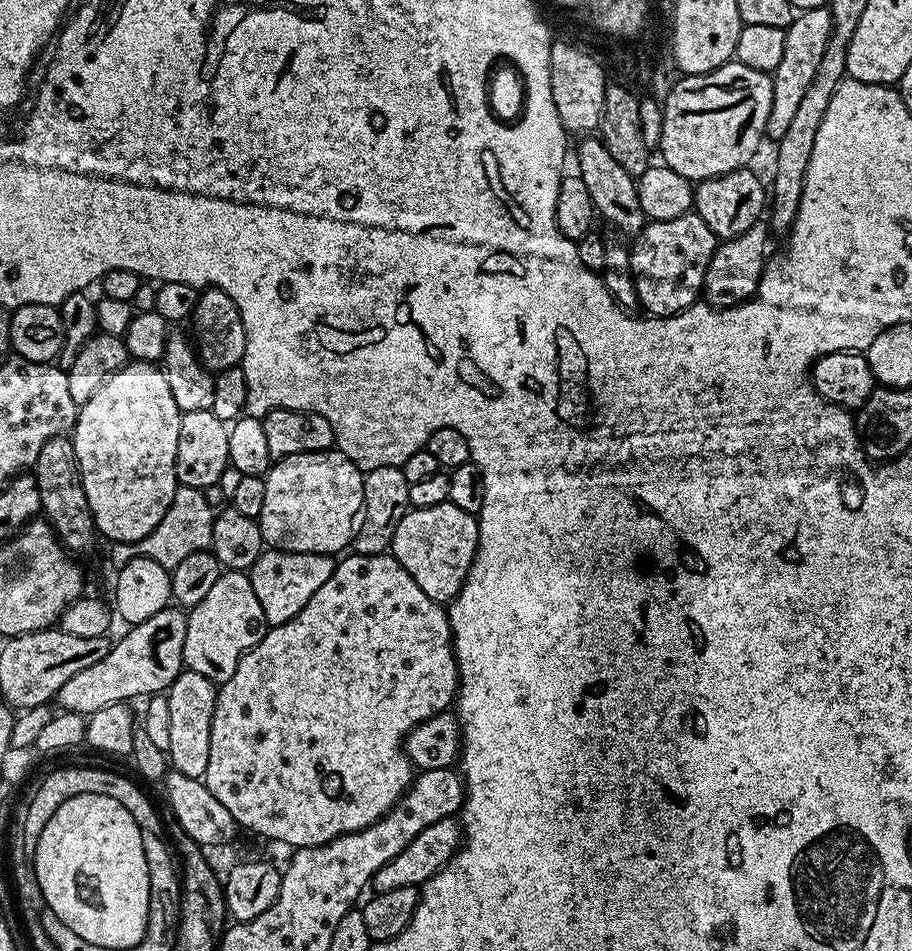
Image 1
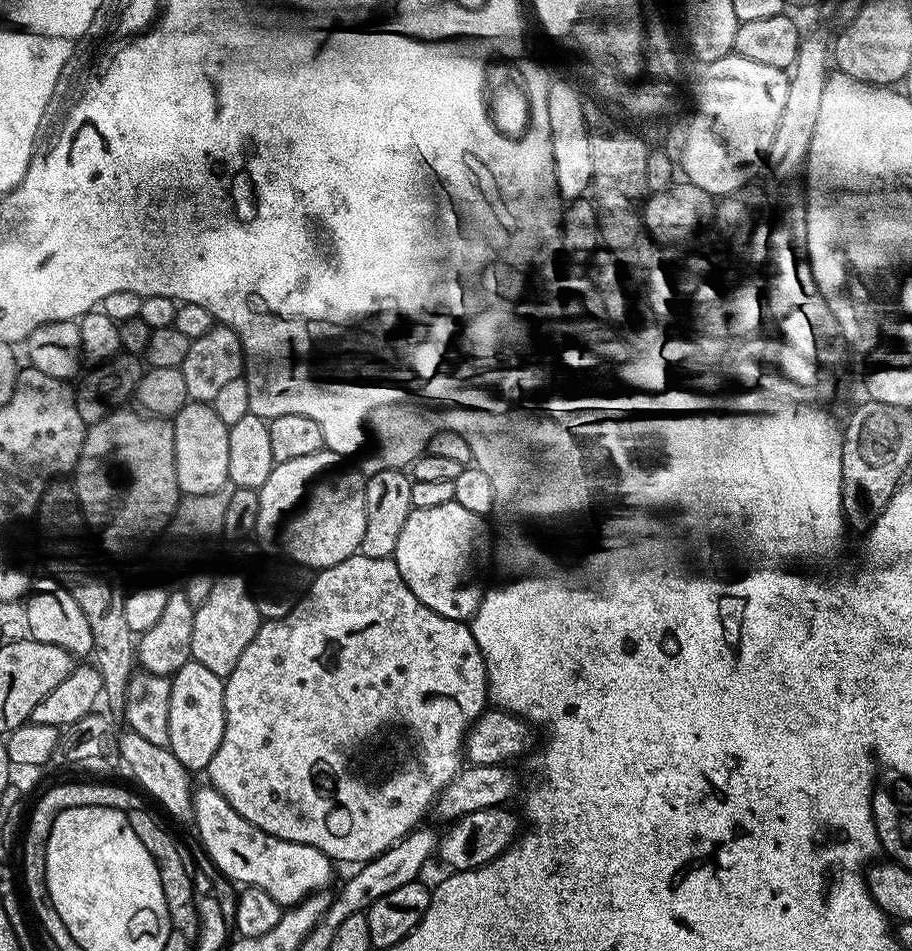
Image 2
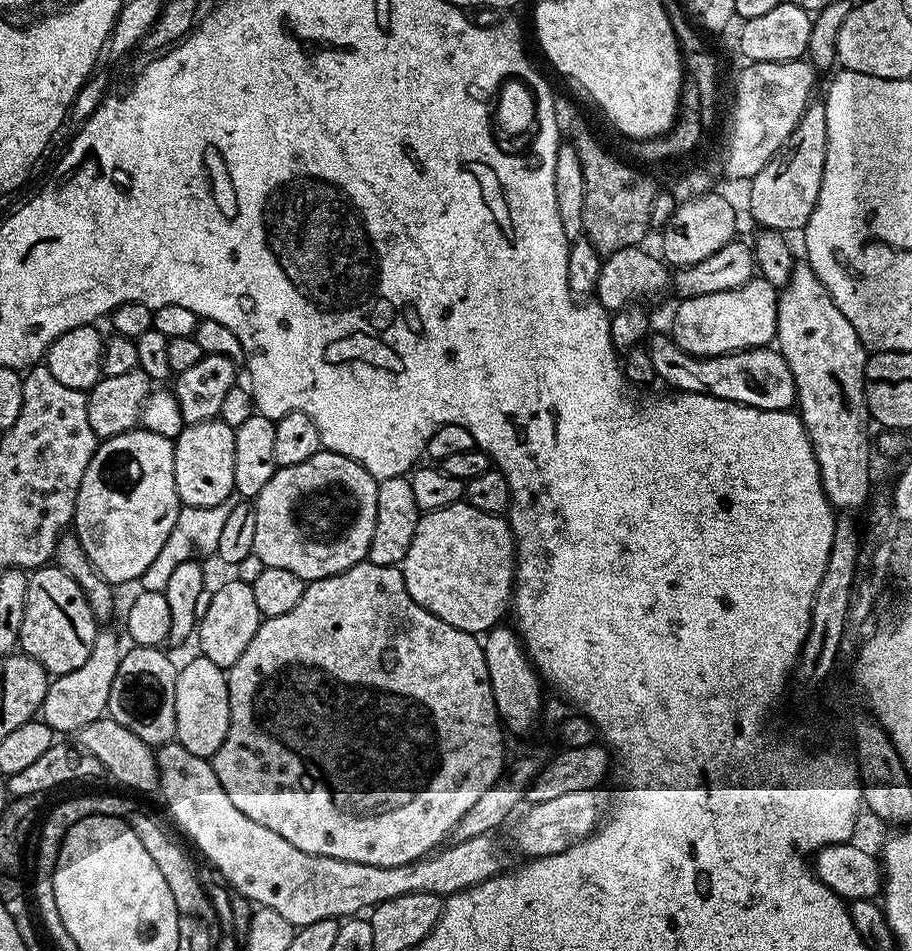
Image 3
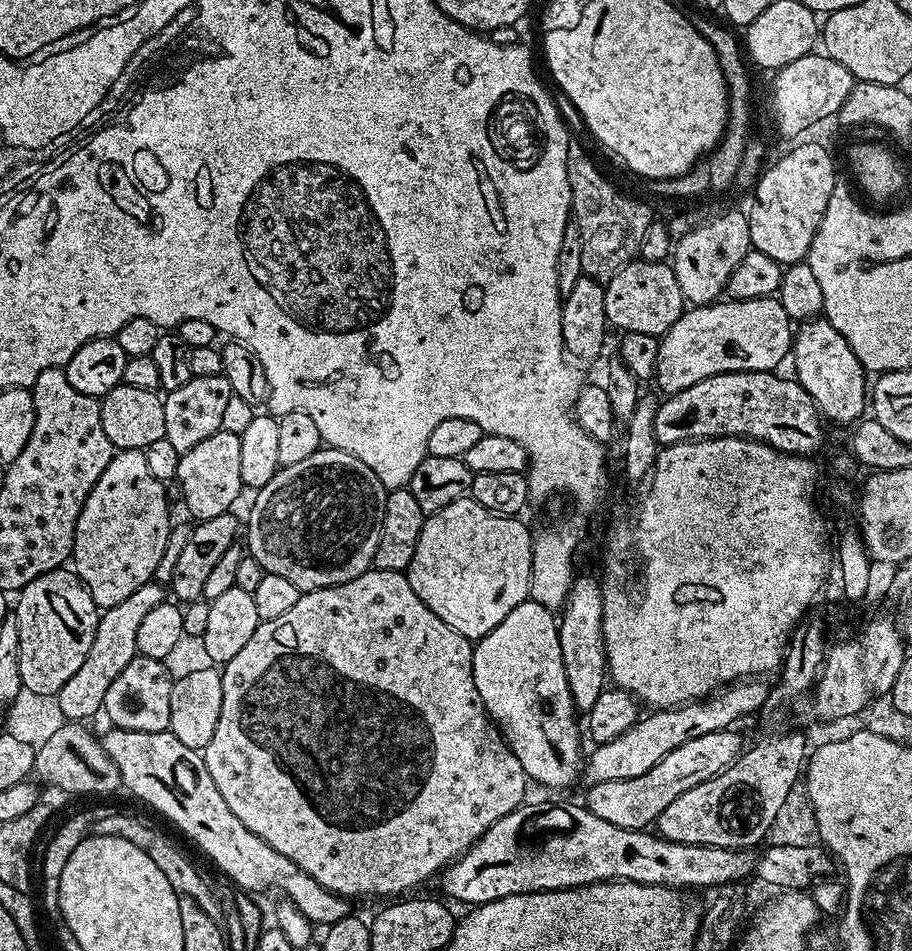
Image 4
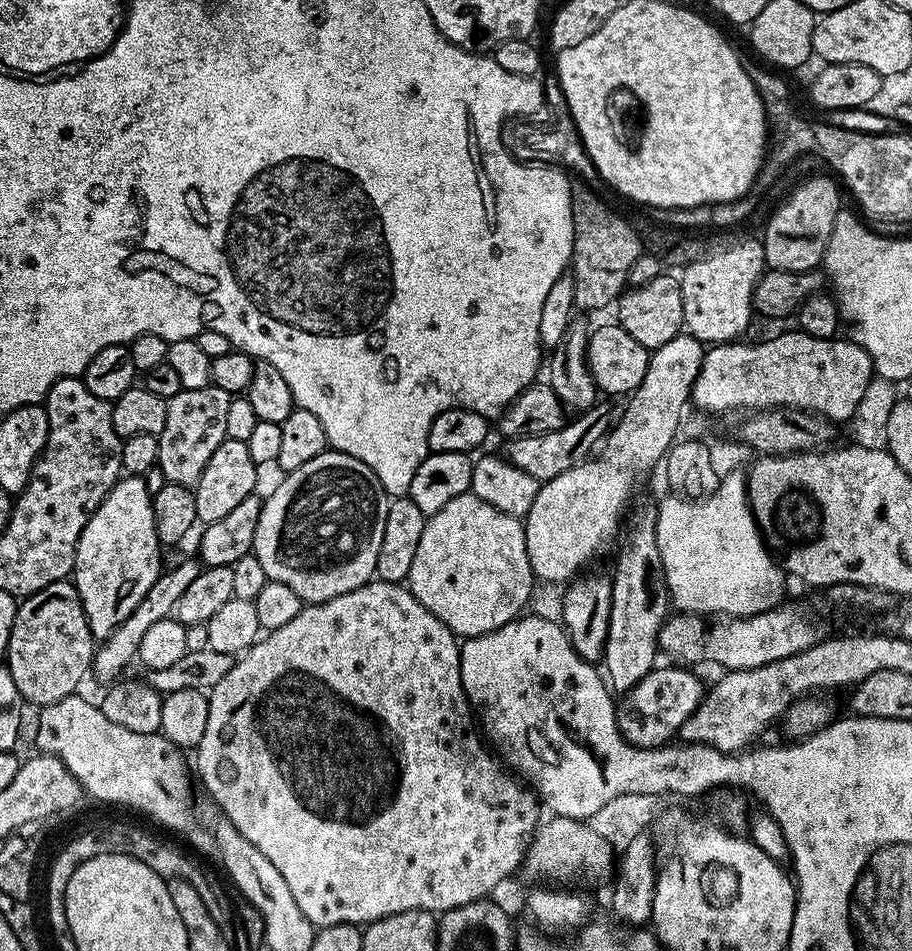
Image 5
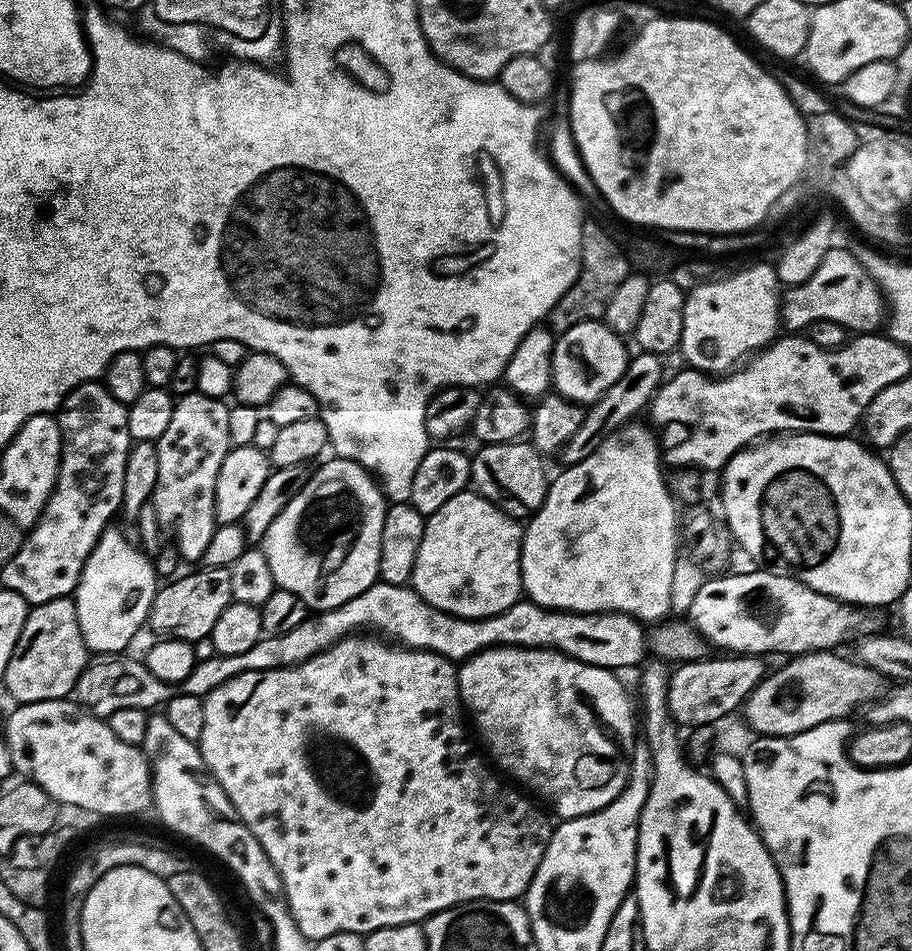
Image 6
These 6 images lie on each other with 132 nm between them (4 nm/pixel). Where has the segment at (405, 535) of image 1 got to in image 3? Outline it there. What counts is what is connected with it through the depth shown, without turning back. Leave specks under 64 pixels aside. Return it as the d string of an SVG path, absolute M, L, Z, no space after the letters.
M457 502L442 509L425 511L418 522L418 530L414 530L414 542L410 542L410 550L406 550L402 571L406 582L406 590L410 594L410 598L414 598L414 602L418 602L418 606L430 610L430 614L442 618L442 622L450 622L450 626L454 626L458 630L466 630L473 634L487 633L503 621L500 619L503 618L504 611L509 611L510 608L516 579L516 542L512 538L512 527L508 525L504 516L482 514L482 510L474 510L474 506L470 506L466 502Z

